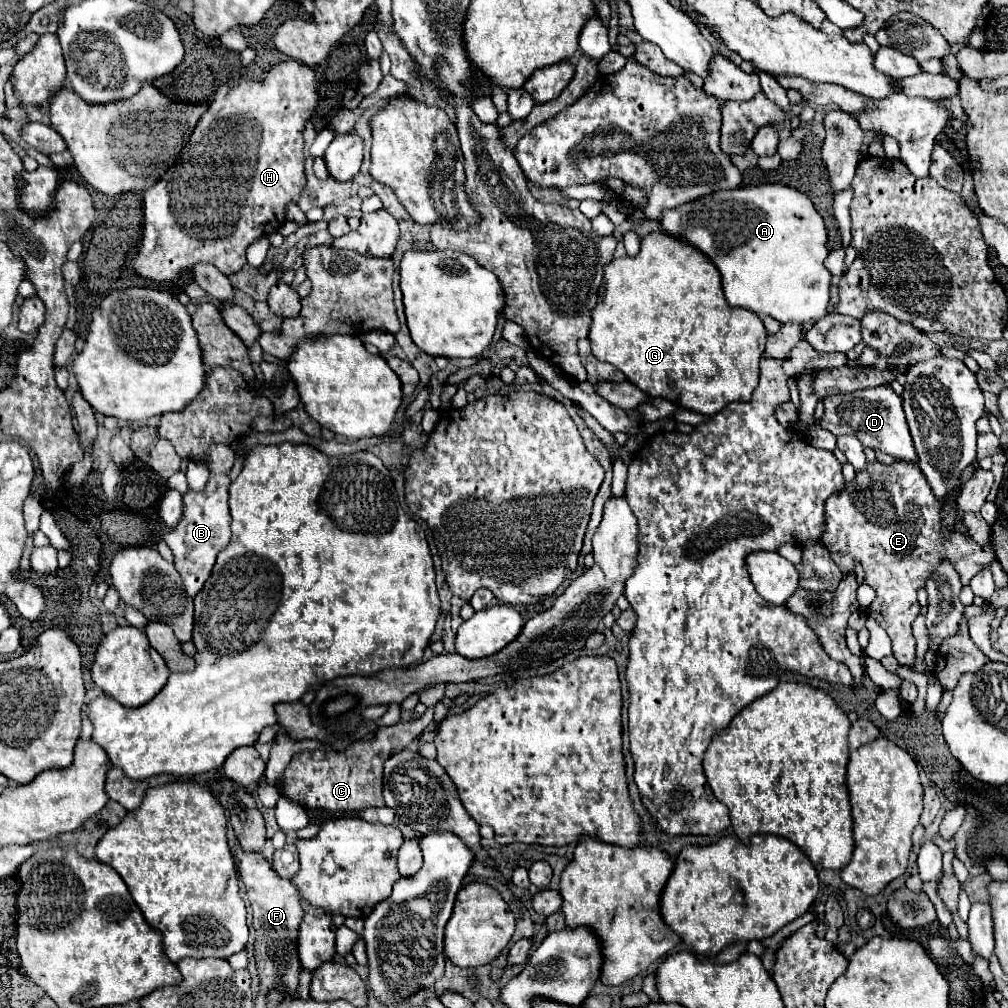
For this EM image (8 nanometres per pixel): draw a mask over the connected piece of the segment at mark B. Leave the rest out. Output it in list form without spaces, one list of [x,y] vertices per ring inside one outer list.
[[[212,444],[208,448],[208,470],[210,478],[206,482],[204,490],[188,490],[182,496],[184,502],[184,512],[182,520],[178,522],[176,528],[164,532],[164,542],[174,554],[174,566],[182,576],[184,588],[190,596],[196,596],[198,590],[202,590],[206,578],[212,572],[212,566],[216,562],[218,552],[226,542],[230,540],[230,510],[228,510],[228,484],[230,484],[230,468],[236,460],[236,452],[230,446],[218,446]]]

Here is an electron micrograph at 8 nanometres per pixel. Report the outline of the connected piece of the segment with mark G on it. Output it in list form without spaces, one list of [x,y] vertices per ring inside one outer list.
[[[654,232],[642,240],[638,256],[634,256],[634,258],[626,256],[626,258],[618,258],[618,260],[612,260],[610,264],[606,264],[604,286],[602,286],[602,294],[598,298],[596,308],[592,310],[588,340],[592,344],[592,354],[598,360],[610,362],[612,366],[616,366],[620,372],[624,372],[626,380],[636,384],[648,396],[660,396],[660,398],[672,400],[678,406],[688,408],[692,412],[698,412],[704,416],[714,416],[720,410],[724,410],[724,406],[730,402],[748,402],[750,400],[750,396],[758,384],[758,378],[760,378],[760,358],[762,358],[762,352],[766,346],[766,330],[764,330],[764,324],[760,322],[760,318],[756,314],[752,314],[750,310],[728,306],[728,302],[722,294],[722,284],[720,284],[718,272],[714,270],[714,266],[710,266],[710,262],[706,262],[706,258],[702,258],[702,254],[698,254],[698,250],[694,250],[692,246],[686,246],[686,242],[674,242],[674,238],[666,238],[666,234]]]

